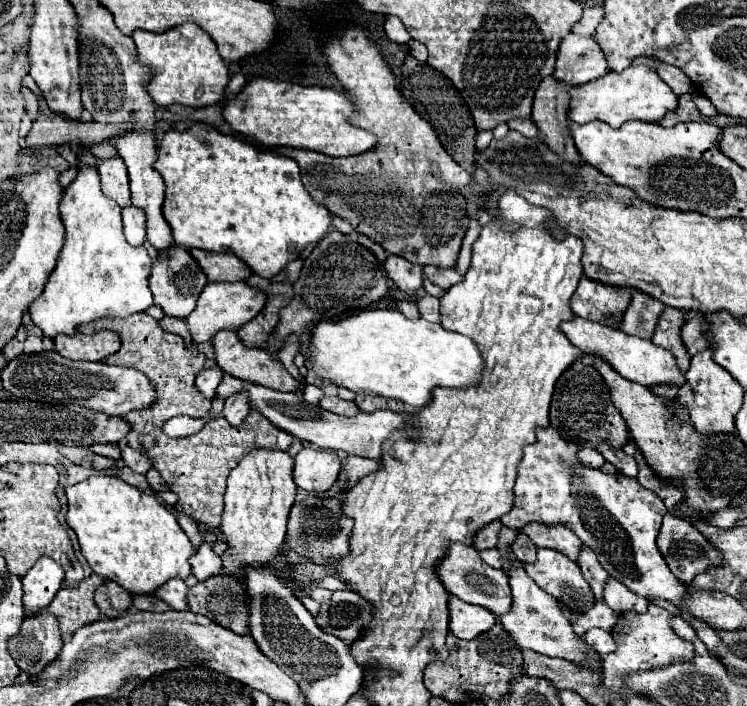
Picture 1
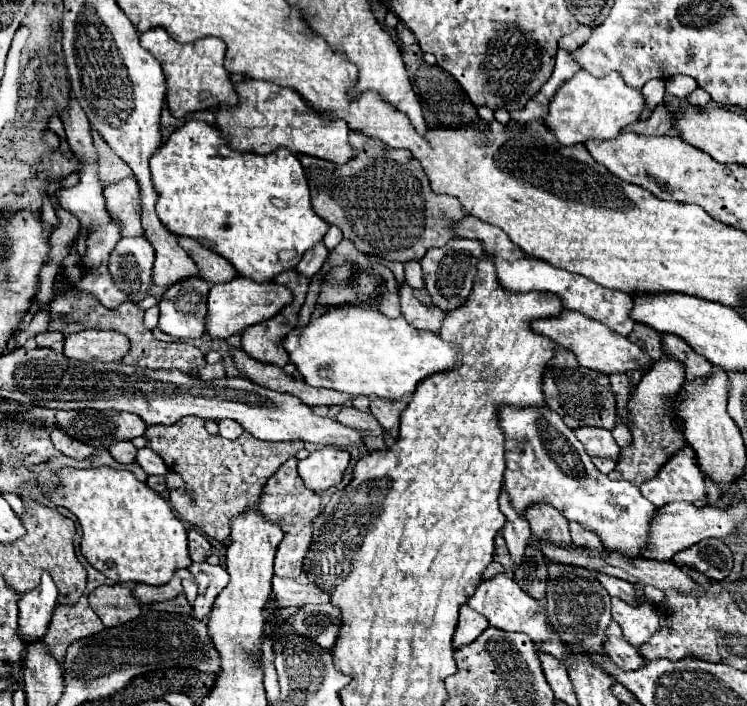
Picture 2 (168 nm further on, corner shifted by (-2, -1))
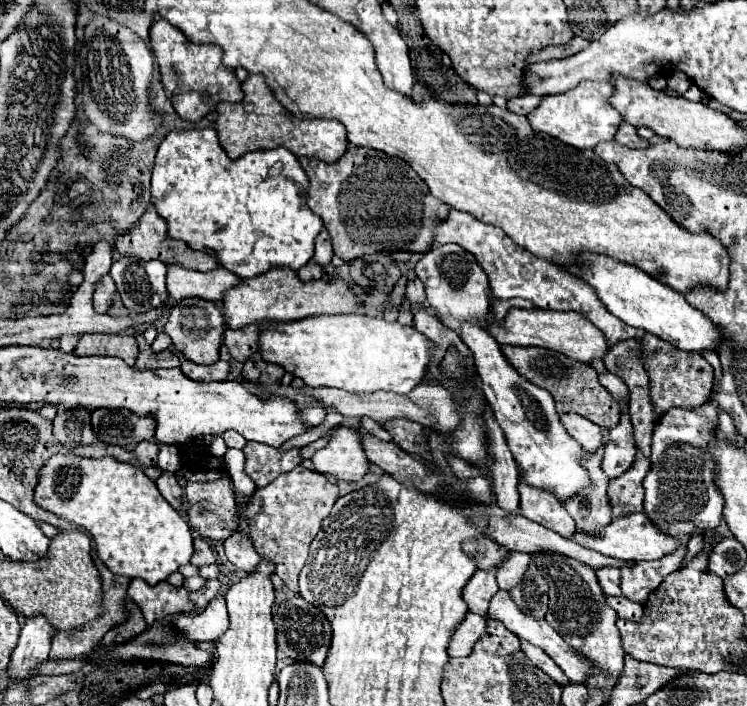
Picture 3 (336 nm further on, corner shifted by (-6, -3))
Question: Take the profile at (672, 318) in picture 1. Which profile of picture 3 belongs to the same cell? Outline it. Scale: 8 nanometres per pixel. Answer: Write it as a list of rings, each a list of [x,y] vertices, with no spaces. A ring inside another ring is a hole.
[[[638,452],[632,468],[626,474],[622,474],[620,478],[610,480],[610,486],[608,486],[610,504],[622,506],[622,508],[612,508],[614,516],[642,512],[642,500],[644,500],[642,480],[648,474],[648,470],[650,470],[650,460]]]

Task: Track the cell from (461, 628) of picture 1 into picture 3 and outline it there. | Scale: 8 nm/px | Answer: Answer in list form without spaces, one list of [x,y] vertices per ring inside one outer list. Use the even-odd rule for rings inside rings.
[[[468,612],[464,616],[464,620],[454,628],[454,634],[448,644],[448,656],[452,656],[452,658],[468,656],[474,648],[474,642],[480,640],[484,630],[486,630],[486,620],[478,614]]]

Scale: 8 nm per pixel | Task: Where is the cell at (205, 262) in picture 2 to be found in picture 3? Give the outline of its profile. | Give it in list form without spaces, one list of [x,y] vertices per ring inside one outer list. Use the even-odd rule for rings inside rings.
[[[150,204],[150,208],[146,210],[146,214],[142,216],[142,220],[140,220],[128,234],[118,236],[116,250],[118,250],[120,254],[136,256],[136,258],[140,258],[140,260],[162,260],[164,264],[180,264],[180,266],[184,266],[184,268],[198,270],[198,272],[210,272],[210,270],[216,270],[216,268],[218,268],[218,262],[216,262],[210,254],[192,250],[192,248],[188,248],[182,240],[170,240],[170,238],[166,236],[166,222],[156,214],[154,204]]]

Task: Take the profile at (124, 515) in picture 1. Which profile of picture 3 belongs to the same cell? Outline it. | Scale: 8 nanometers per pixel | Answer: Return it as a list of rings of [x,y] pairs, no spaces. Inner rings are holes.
[[[54,454],[38,472],[38,484],[34,488],[34,504],[48,510],[48,512],[54,512],[56,516],[80,526],[80,528],[86,528],[92,538],[96,540],[96,548],[98,548],[98,556],[100,560],[114,572],[114,574],[124,574],[128,578],[142,578],[144,582],[148,582],[150,586],[166,580],[172,572],[176,572],[182,564],[188,564],[190,562],[190,556],[192,556],[192,530],[188,526],[188,522],[162,498],[162,494],[158,492],[156,484],[142,472],[140,466],[136,464],[128,464],[128,462],[118,462],[116,458],[112,456],[104,456],[104,458],[80,458],[76,454]]]

